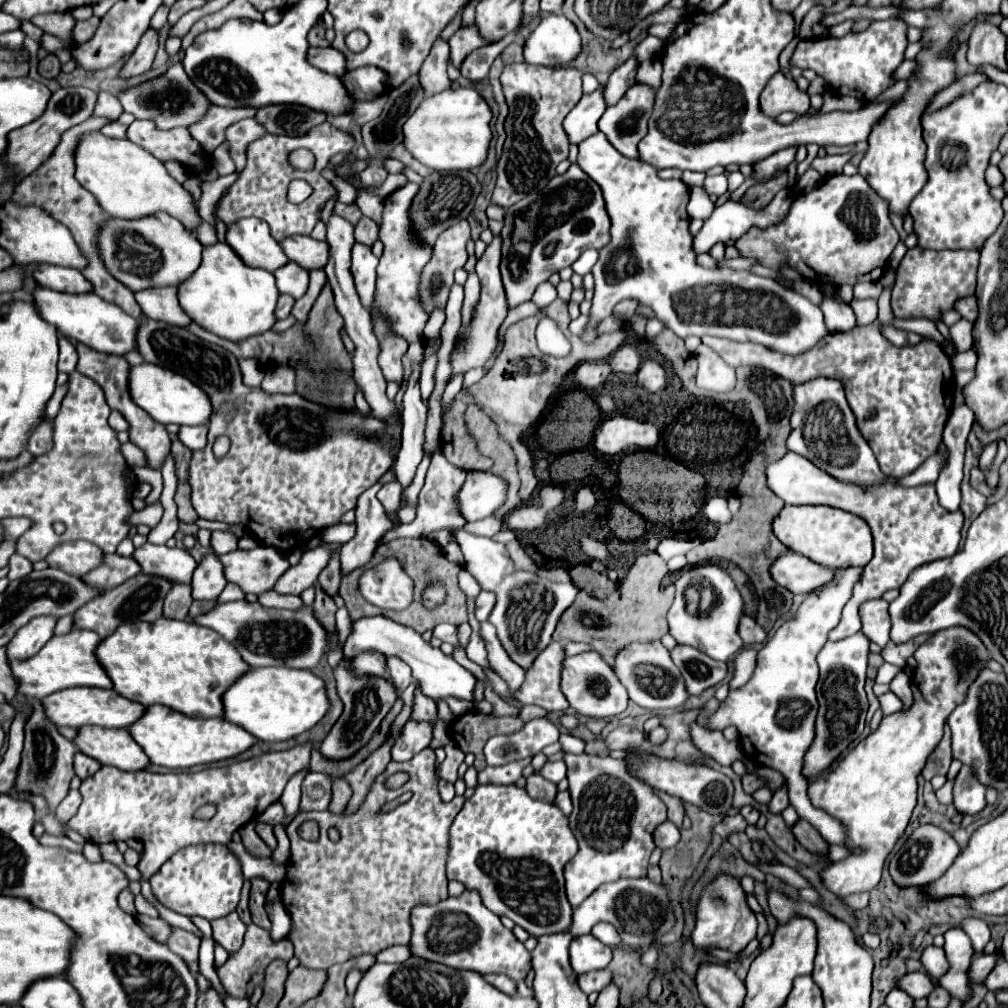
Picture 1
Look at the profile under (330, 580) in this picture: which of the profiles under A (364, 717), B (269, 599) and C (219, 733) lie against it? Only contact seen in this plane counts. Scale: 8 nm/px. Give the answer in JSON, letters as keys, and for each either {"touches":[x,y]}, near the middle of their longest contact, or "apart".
{"A":"apart","B":"apart","C":"apart"}

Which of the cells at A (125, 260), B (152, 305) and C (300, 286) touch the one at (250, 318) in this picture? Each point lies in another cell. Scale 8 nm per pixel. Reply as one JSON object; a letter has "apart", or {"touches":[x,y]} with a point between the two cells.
{"A":{"touches":[195,270]},"B":{"touches":[181,306]},"C":{"touches":[276,283]}}

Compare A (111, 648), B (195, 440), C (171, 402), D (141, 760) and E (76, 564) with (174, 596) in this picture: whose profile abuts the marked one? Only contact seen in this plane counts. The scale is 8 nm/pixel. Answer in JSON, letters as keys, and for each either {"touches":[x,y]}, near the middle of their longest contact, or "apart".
{"A":{"touches":[174,618]},"B":"apart","C":"apart","D":"apart","E":"apart"}

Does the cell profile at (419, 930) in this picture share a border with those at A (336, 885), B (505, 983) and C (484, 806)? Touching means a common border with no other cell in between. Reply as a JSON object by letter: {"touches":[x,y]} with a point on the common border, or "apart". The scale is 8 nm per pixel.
{"A":{"touches":[411,910]},"B":{"touches":[502,973]},"C":{"touches":[483,901]}}

